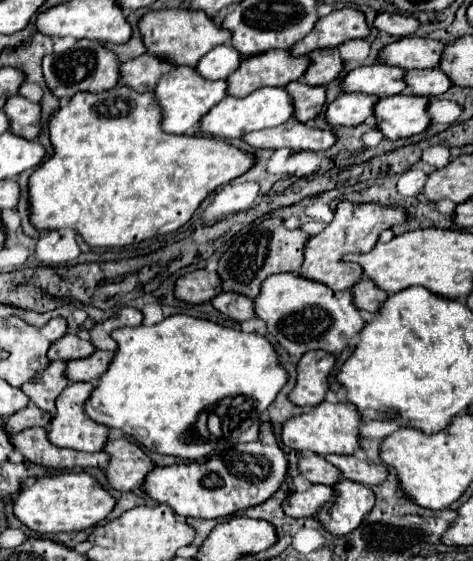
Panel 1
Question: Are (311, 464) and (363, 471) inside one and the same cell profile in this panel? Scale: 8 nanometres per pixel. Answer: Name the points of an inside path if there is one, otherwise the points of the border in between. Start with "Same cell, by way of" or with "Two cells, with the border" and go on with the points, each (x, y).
Two cells, with the border (324, 457), (328, 462), (330, 462), (330, 464), (333, 464), (338, 470), (340, 470), (341, 478)

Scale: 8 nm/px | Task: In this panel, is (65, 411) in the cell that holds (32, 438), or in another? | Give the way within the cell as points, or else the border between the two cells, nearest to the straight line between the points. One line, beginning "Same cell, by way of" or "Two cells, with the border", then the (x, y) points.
Two cells, with the border (47, 429), (49, 443), (54, 444), (54, 446), (57, 446), (58, 448), (69, 448), (70, 450), (77, 450), (78, 452), (89, 453), (102, 451)

